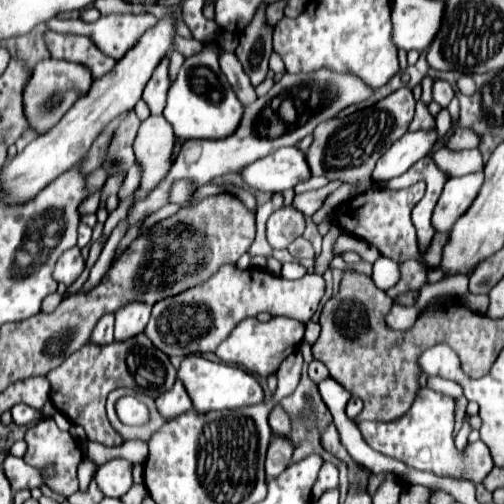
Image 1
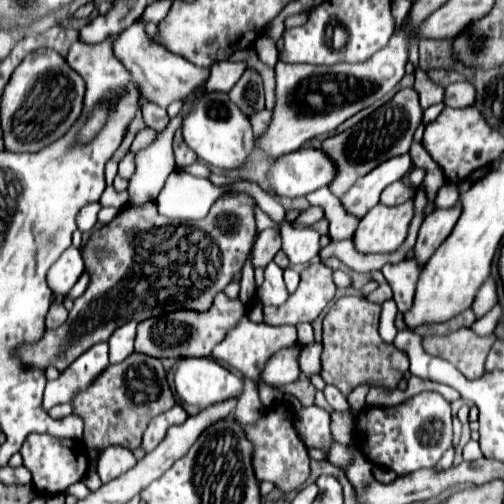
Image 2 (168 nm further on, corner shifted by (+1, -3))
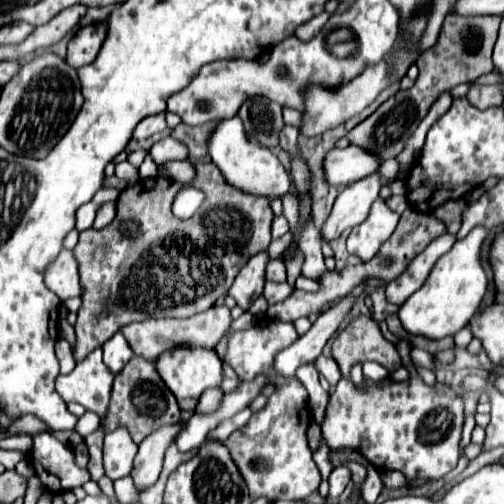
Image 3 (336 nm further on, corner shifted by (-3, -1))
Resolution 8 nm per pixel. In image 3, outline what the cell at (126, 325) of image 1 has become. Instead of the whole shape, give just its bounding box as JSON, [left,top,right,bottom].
[102,332,134,374]

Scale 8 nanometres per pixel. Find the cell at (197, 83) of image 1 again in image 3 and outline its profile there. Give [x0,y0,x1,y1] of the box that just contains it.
[208,116,290,198]

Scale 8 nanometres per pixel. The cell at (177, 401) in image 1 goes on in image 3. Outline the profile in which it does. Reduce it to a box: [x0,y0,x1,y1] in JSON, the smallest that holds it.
[130,424,182,494]

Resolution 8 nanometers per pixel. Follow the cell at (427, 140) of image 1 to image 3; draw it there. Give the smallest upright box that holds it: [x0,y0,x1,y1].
[320,172,380,242]

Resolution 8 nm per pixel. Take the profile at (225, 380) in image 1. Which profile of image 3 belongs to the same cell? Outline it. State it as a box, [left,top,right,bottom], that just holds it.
[154,346,222,410]

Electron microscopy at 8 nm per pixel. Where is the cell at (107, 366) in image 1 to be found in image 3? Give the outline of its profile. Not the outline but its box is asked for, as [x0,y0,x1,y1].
[104,356,180,444]

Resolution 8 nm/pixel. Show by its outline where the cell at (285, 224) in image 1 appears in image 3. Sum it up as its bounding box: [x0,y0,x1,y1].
[228,252,268,312]

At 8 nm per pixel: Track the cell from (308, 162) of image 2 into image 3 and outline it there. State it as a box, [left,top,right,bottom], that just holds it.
[324,146,382,186]

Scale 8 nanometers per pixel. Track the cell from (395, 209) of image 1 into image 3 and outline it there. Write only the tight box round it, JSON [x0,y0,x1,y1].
[348,198,400,262]

